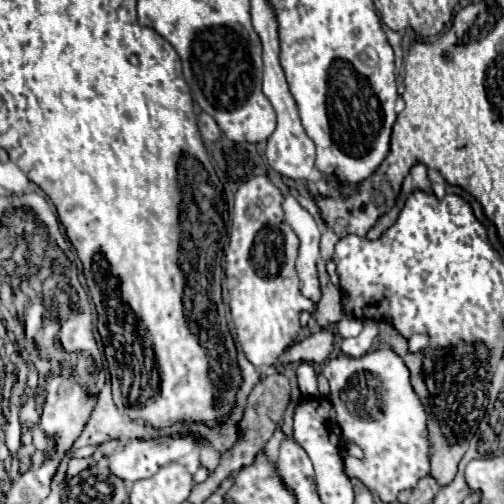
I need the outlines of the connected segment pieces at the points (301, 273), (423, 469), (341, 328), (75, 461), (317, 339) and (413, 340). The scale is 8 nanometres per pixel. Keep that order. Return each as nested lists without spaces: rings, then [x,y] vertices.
[[[286,197],[282,207],[284,207],[284,221],[292,227],[292,231],[300,239],[300,249],[296,259],[300,291],[306,299],[316,303],[320,299],[316,259],[320,255],[319,244],[322,233],[310,213],[302,209],[294,197]]]
[[[388,347],[366,353],[364,357],[336,357],[326,361],[322,369],[324,377],[330,381],[332,405],[336,409],[336,421],[342,429],[344,441],[354,441],[362,451],[362,459],[346,459],[346,471],[350,477],[360,479],[372,493],[378,493],[382,503],[394,503],[400,491],[410,491],[416,487],[418,479],[428,475],[428,431],[426,415],[418,395],[410,387],[410,375],[404,361]]]
[[[344,315],[344,317],[338,321],[336,327],[338,327],[338,337],[340,337],[340,339],[348,339],[348,337],[356,337],[356,335],[362,331],[362,321]]]
[[[94,457],[89,458],[71,458],[68,464],[68,469],[64,482],[67,483],[72,477],[79,474],[85,469],[95,466]]]
[[[318,331],[308,335],[304,341],[288,347],[288,351],[284,351],[278,359],[280,365],[290,365],[290,363],[322,363],[324,359],[328,359],[330,351],[334,345],[334,335],[328,331]]]
[[[412,335],[408,339],[408,351],[410,353],[420,353],[424,349],[428,349],[428,339],[424,339],[424,335]]]

